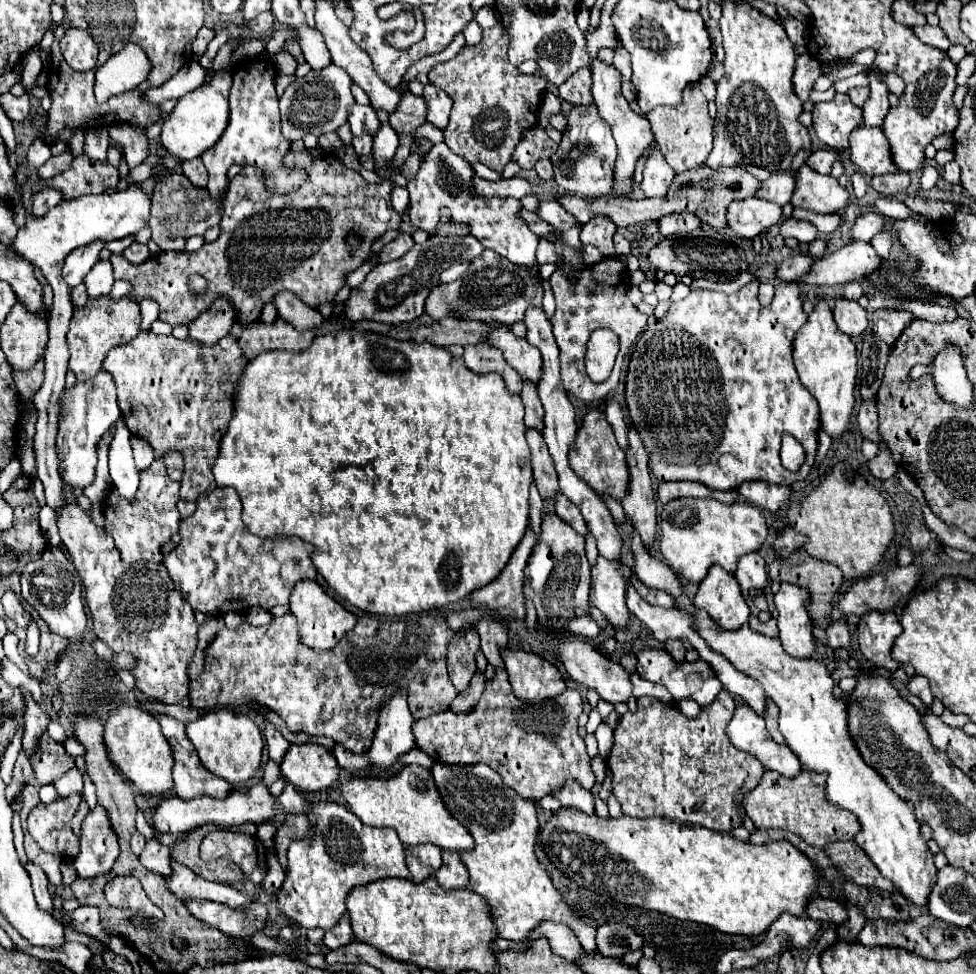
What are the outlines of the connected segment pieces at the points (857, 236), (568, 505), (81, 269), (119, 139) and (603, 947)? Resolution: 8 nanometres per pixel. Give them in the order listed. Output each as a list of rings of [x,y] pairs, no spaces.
[[[866,212],[866,214],[862,214],[862,216],[856,220],[856,224],[854,224],[854,228],[852,228],[852,234],[850,234],[850,240],[870,242],[872,236],[876,236],[876,234],[884,228],[884,224],[886,224],[886,220],[884,220],[880,214],[876,214],[876,212]]]
[[[560,490],[554,494],[554,510],[556,510],[556,514],[558,514],[564,522],[568,522],[576,532],[580,532],[582,536],[586,536],[588,528],[586,528],[586,524],[584,524],[584,518],[580,516],[580,510],[578,510],[576,504],[572,504]]]
[[[96,240],[96,244],[86,244],[84,248],[76,248],[76,252],[70,252],[66,256],[66,264],[62,270],[62,278],[70,288],[84,282],[84,276],[92,266],[98,262],[98,254],[104,248],[102,240]]]
[[[112,124],[108,128],[108,134],[122,148],[122,154],[130,170],[134,170],[148,158],[148,140],[142,130],[130,124]]]
[[[604,924],[598,928],[596,944],[598,944],[598,952],[602,952],[606,956],[620,958],[626,952],[642,948],[644,942],[642,942],[642,936],[638,936],[630,926]]]

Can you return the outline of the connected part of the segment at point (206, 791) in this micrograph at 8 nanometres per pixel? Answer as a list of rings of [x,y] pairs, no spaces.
[[[156,714],[156,720],[162,726],[162,734],[166,736],[168,744],[172,746],[172,754],[174,754],[172,778],[174,778],[174,788],[178,798],[182,800],[190,800],[196,796],[224,798],[226,792],[230,790],[230,784],[212,776],[200,764],[200,758],[192,742],[186,738],[184,724],[162,714]]]

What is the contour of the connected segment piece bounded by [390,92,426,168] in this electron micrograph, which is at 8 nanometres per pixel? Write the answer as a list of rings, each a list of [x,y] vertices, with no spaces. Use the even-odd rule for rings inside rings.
[[[404,92],[400,104],[396,106],[396,112],[392,112],[392,116],[390,116],[390,126],[400,136],[400,146],[398,146],[398,152],[392,160],[396,168],[400,168],[406,162],[406,158],[410,156],[410,148],[412,148],[410,132],[414,128],[418,128],[420,124],[424,124],[424,122],[426,122],[424,98],[414,96],[412,92]]]

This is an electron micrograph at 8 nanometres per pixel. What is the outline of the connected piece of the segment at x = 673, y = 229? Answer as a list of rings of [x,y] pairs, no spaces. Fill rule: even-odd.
[[[670,214],[658,220],[658,232],[662,236],[676,236],[676,234],[690,234],[700,226],[700,220],[694,214]]]

